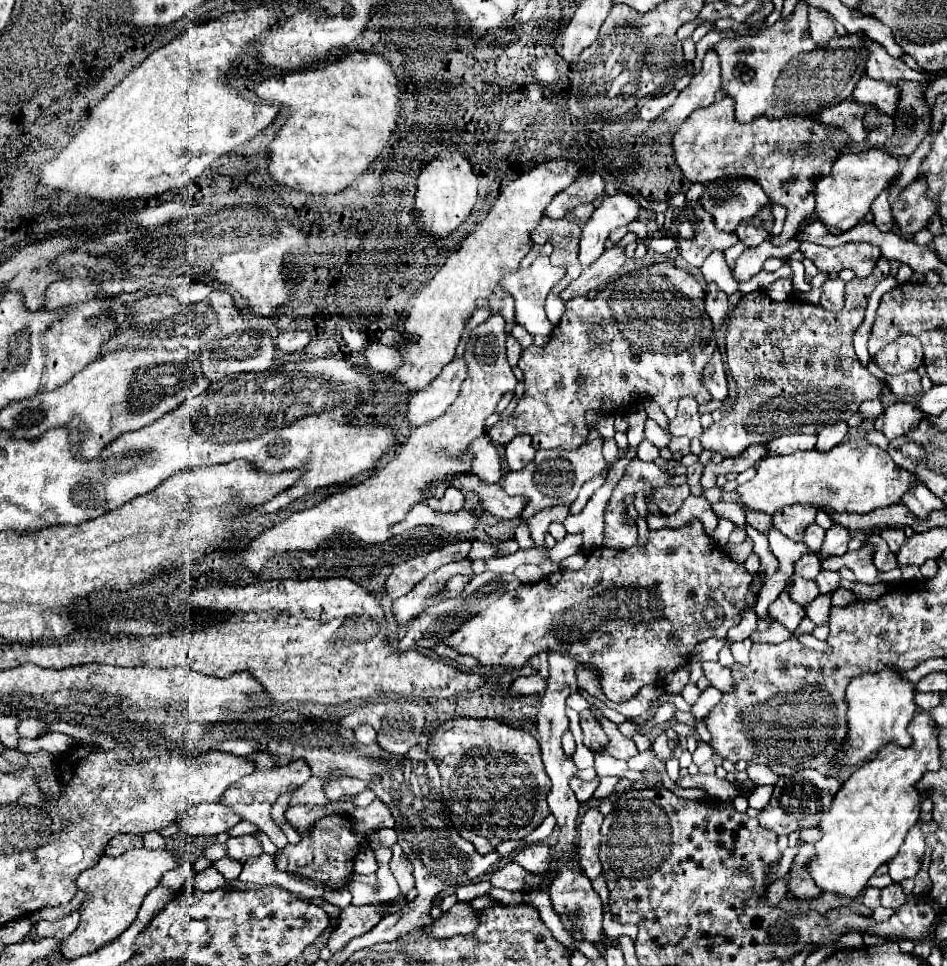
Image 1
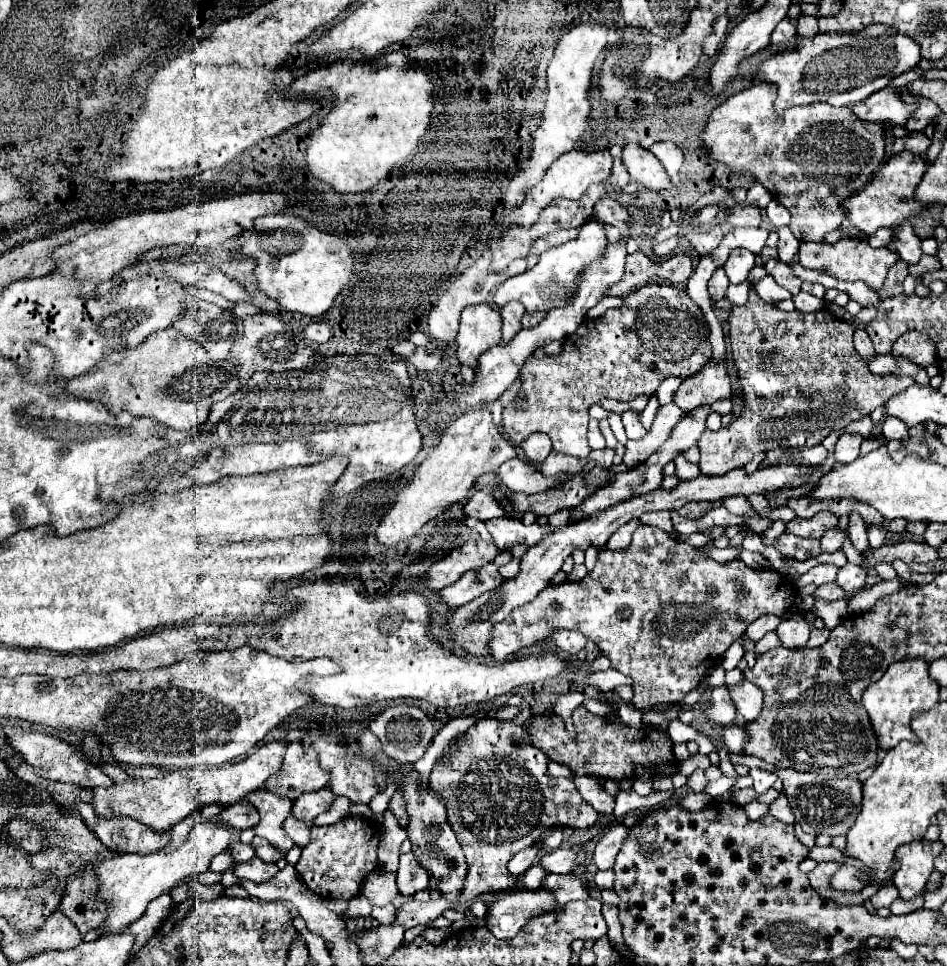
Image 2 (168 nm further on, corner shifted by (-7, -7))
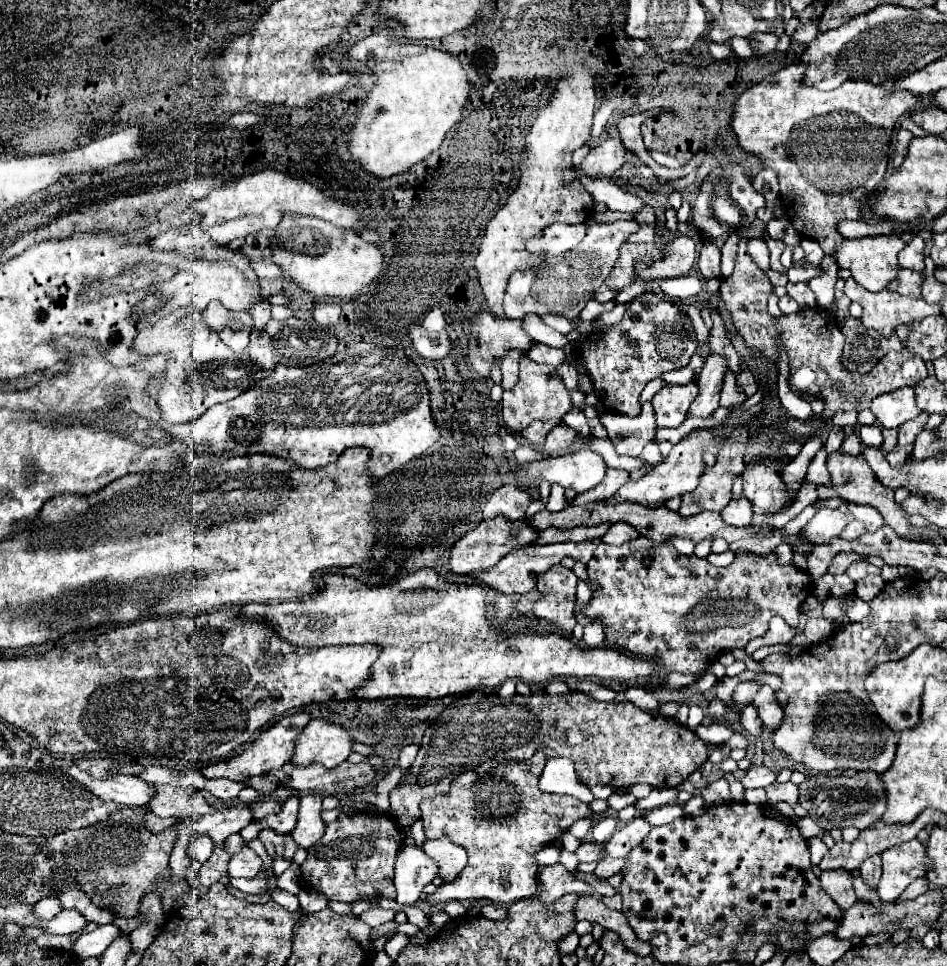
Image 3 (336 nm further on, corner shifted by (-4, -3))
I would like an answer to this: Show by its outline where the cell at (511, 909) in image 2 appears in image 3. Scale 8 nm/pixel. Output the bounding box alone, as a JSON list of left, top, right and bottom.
[538,863,594,905]

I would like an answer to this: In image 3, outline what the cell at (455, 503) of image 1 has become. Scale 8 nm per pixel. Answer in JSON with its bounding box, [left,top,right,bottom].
[482,485,532,521]

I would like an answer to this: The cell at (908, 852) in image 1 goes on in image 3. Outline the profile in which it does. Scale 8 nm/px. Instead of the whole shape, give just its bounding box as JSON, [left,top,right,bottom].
[876,839,930,901]

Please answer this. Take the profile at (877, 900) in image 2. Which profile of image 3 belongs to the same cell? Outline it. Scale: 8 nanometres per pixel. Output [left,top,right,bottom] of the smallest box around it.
[860,855,880,889]

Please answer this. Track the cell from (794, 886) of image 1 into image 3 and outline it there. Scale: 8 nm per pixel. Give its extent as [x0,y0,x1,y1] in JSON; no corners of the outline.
[820,869,856,909]

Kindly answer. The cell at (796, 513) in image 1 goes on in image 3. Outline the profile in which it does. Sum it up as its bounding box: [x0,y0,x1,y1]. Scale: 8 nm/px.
[804,509,848,543]

